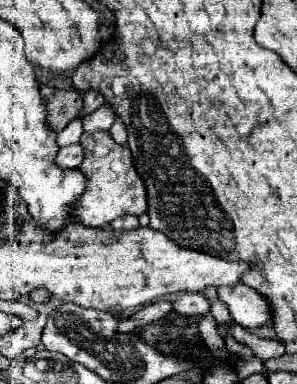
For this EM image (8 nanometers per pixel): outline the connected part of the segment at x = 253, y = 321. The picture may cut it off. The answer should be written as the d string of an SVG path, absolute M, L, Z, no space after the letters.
M221 286L217 294L229 306L233 320L243 328L259 328L273 320L271 302L251 286Z

